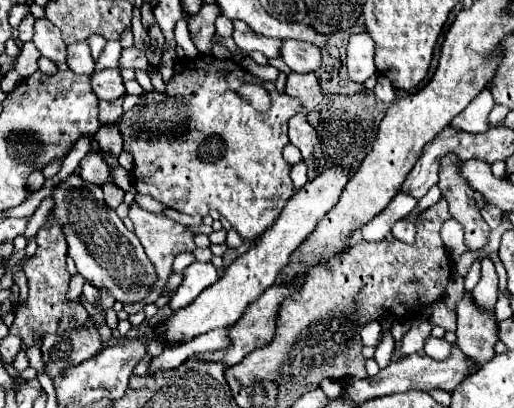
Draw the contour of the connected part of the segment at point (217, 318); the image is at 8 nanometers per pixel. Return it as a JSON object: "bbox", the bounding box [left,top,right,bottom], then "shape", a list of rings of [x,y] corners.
{"bbox":[162,167,350,343],"shape":[[[330,167],[312,181],[308,181],[300,191],[296,191],[274,225],[270,225],[262,237],[256,239],[256,243],[238,259],[230,263],[230,267],[224,271],[224,275],[210,285],[190,307],[184,307],[180,311],[174,311],[164,323],[166,333],[162,335],[164,343],[184,343],[190,341],[202,333],[208,333],[218,327],[230,327],[234,325],[246,307],[254,303],[280,275],[280,271],[288,265],[290,255],[308,239],[308,235],[314,231],[318,221],[338,203],[338,197],[344,189],[344,185],[350,179],[350,171],[344,167]]]}

